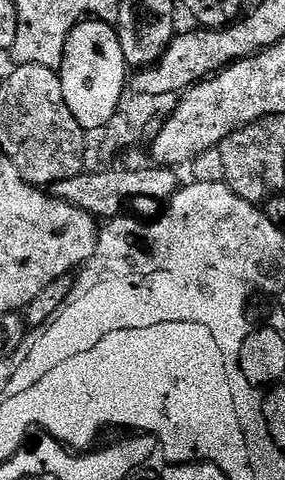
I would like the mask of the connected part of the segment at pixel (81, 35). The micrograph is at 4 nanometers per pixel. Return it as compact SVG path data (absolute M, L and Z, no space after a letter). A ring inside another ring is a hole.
M88 18L76 24L65 42L63 61L57 69L61 90L65 90L65 102L84 130L105 127L129 88L127 56L121 54L118 31L107 24L110 23L99 18Z

